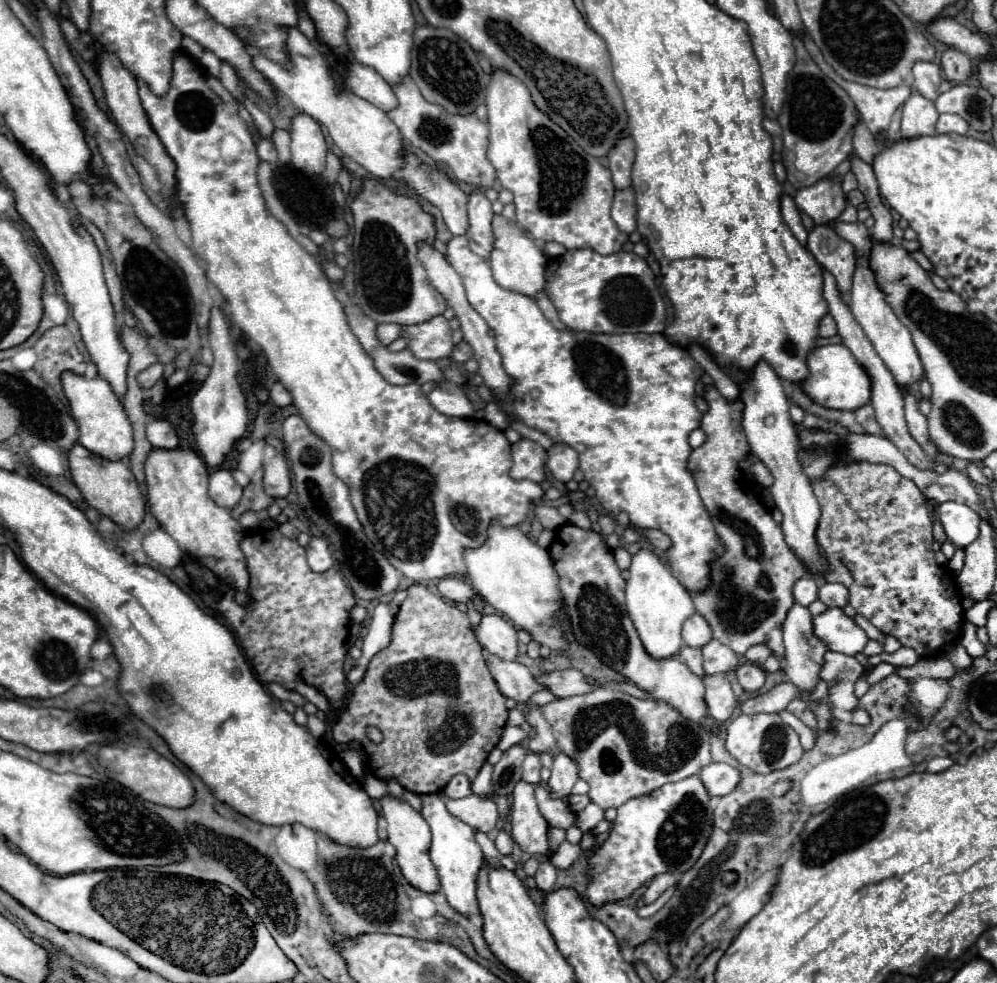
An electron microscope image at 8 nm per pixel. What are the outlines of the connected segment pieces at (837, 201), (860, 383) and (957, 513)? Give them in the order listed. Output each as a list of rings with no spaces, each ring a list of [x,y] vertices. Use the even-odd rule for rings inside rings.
[[[827,176],[813,186],[797,190],[795,202],[805,210],[815,224],[833,222],[847,206],[847,194],[841,188],[843,176]]]
[[[829,344],[813,348],[807,356],[809,378],[803,382],[803,390],[821,406],[833,410],[857,410],[871,400],[871,380],[863,366],[843,344]]]
[[[959,502],[939,504],[939,520],[945,528],[947,540],[957,548],[969,546],[979,536],[979,514]]]

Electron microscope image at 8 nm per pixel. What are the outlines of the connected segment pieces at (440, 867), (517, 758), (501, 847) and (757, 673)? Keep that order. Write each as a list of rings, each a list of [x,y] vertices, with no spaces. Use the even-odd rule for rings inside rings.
[[[425,794],[421,798],[423,798],[421,814],[433,832],[429,854],[441,878],[441,894],[447,898],[449,906],[455,908],[461,916],[469,918],[471,914],[479,914],[477,876],[485,864],[481,846],[477,844],[473,830],[469,830],[469,826],[465,826],[465,822],[461,822],[459,818],[453,818],[453,814],[447,812],[443,800],[437,794]]]
[[[519,744],[511,746],[507,752],[503,752],[501,760],[493,766],[491,794],[483,794],[483,798],[509,796],[513,792],[515,784],[521,780],[523,758],[525,758],[525,750]]]
[[[499,830],[497,840],[495,840],[495,846],[497,846],[497,850],[499,850],[503,856],[507,856],[507,854],[511,854],[511,850],[513,850],[513,838],[511,838],[505,830]]]
[[[749,662],[739,666],[735,674],[737,674],[737,682],[741,684],[741,688],[749,694],[757,694],[765,684],[765,672],[759,666],[753,666]]]

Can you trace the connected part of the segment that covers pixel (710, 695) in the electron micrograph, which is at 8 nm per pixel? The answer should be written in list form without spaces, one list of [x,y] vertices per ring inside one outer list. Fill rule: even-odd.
[[[711,674],[711,676],[705,676],[703,682],[705,682],[705,702],[711,718],[715,718],[719,724],[727,722],[737,708],[737,700],[727,676]]]

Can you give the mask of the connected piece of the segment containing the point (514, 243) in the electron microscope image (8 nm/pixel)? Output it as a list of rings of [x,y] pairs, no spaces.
[[[503,216],[493,218],[493,234],[495,234],[495,246],[493,246],[489,264],[497,284],[529,298],[535,298],[539,292],[545,292],[547,260],[539,250],[539,246],[533,240],[529,240],[511,220],[505,220]]]

